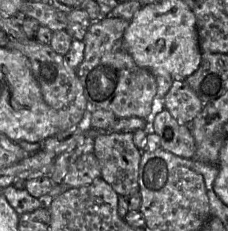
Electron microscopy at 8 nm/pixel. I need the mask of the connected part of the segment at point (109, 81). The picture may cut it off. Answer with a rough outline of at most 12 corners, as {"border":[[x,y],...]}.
{"border":[[93,21],[77,75],[89,103],[146,119],[155,75],[124,45],[130,21]]}

